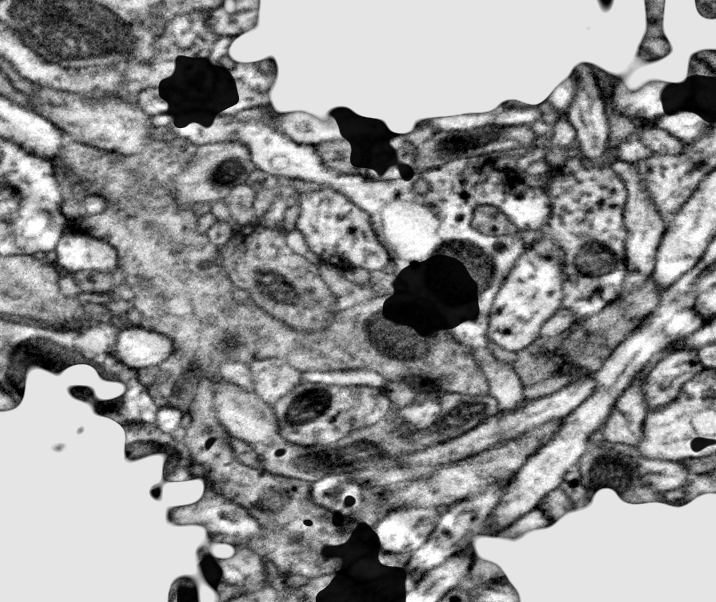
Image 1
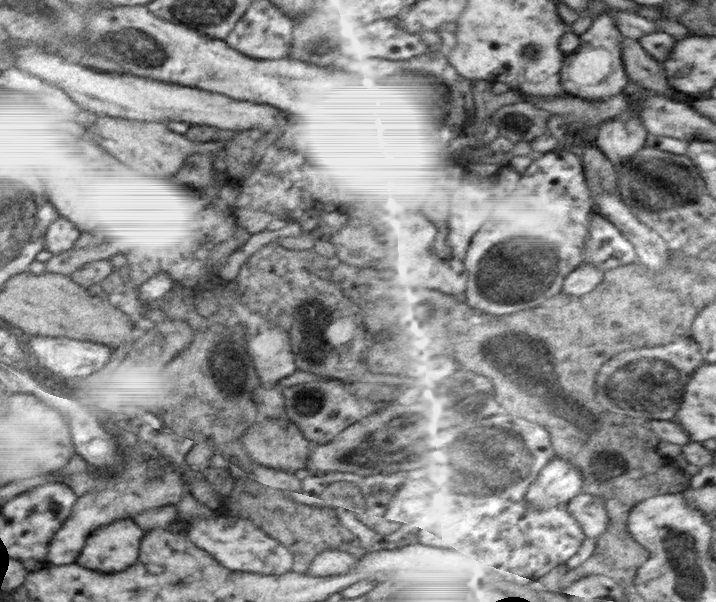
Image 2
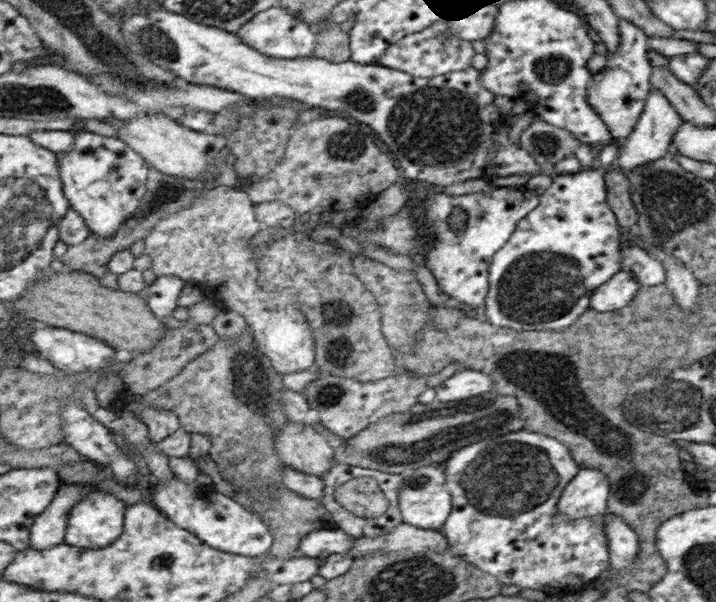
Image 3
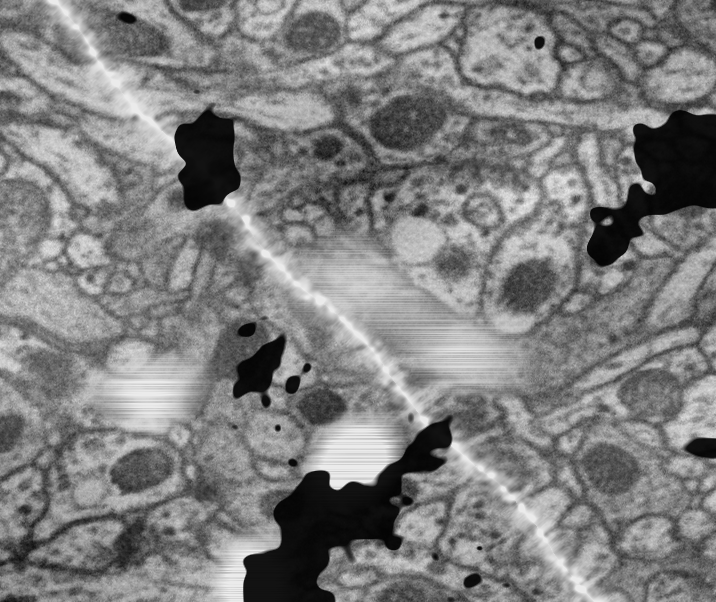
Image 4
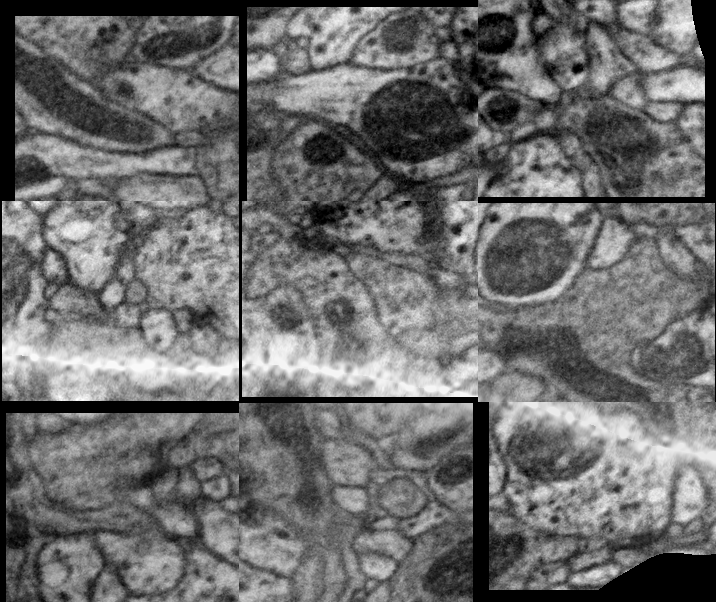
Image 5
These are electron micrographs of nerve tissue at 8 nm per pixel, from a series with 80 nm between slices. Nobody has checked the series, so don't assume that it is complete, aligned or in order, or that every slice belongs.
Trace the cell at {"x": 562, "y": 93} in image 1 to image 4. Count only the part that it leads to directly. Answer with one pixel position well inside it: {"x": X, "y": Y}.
{"x": 591, "y": 81}

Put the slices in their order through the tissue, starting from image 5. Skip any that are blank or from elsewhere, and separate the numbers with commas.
5, 3, 2, 4, 1

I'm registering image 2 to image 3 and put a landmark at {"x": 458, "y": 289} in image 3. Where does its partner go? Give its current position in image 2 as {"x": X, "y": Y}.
{"x": 436, "y": 271}

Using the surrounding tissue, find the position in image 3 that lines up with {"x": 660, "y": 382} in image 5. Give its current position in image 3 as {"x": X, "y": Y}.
{"x": 654, "y": 431}

